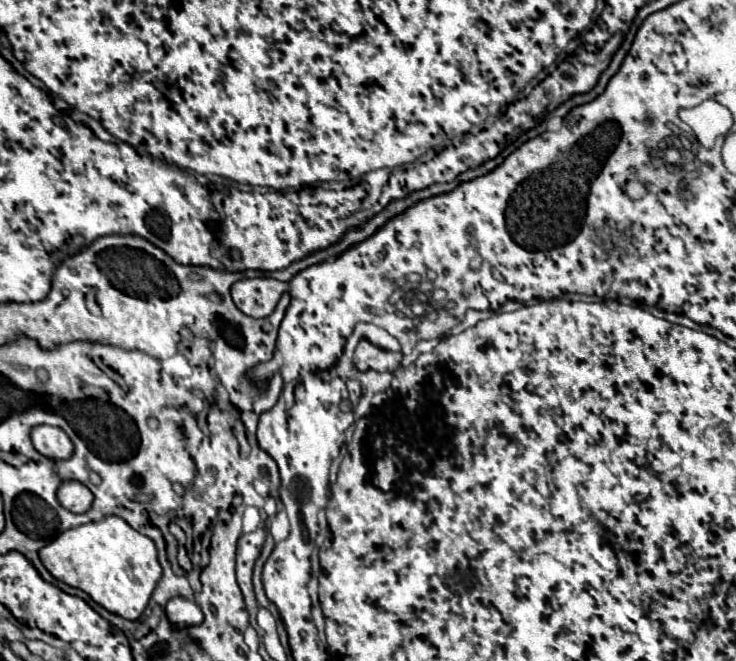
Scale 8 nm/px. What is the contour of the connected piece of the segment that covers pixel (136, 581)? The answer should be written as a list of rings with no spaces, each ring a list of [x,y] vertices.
[[[107,516],[105,520],[89,522],[59,534],[51,544],[39,550],[39,558],[51,576],[71,588],[87,592],[99,606],[125,620],[137,620],[143,614],[161,578],[153,540],[133,530],[119,516]]]

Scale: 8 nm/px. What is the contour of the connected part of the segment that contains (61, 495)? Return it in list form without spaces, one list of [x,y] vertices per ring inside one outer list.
[[[65,480],[57,490],[57,500],[71,512],[87,512],[93,502],[93,494],[83,482]]]

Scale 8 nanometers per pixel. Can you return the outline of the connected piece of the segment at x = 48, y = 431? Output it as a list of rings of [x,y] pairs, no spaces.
[[[35,426],[31,430],[31,442],[39,454],[53,460],[65,460],[73,454],[73,442],[55,426]]]

